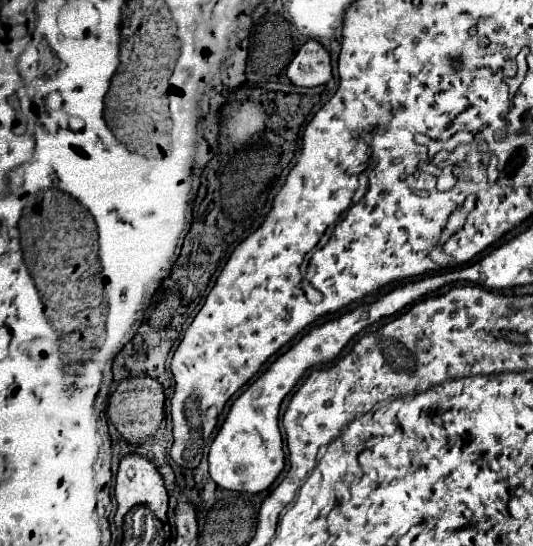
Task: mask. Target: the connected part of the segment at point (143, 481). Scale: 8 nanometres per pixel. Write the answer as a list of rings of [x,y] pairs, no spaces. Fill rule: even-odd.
[[[128,453],[120,459],[116,475],[116,501],[118,511],[114,521],[118,527],[134,505],[148,505],[150,511],[166,523],[168,493],[164,489],[162,475],[154,463],[140,453]]]

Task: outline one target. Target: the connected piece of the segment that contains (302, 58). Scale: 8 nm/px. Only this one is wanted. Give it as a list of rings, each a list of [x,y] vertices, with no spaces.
[[[306,41],[286,69],[288,79],[300,87],[316,87],[332,77],[330,55],[318,41]]]

